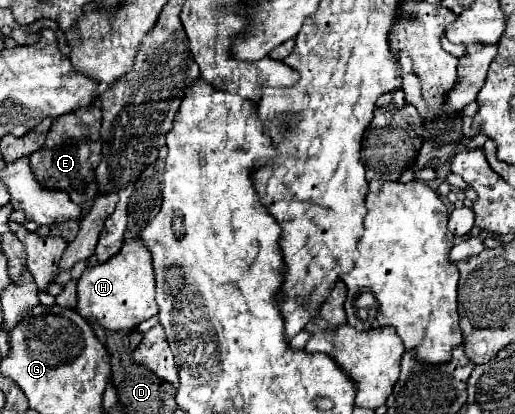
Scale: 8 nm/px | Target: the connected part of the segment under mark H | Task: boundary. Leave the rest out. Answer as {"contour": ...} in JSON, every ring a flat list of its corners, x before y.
{"contour":[[139,236,127,238,119,254,115,254,105,264,85,268,77,284,77,308,83,318,97,318,97,322,107,330,137,328,143,320,157,314,155,304,155,274,151,252,145,248]]}

